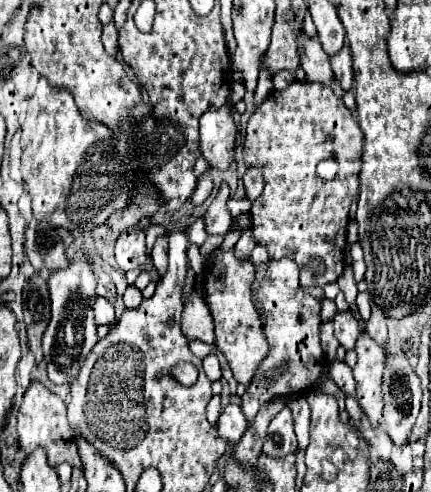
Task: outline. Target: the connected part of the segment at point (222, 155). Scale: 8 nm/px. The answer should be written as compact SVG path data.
M231 102L201 116L201 154L211 168L227 170L235 158L237 126L233 122Z

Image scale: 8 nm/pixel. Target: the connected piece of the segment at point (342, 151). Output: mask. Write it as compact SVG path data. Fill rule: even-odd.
M291 82L285 90L273 90L265 102L255 110L247 124L247 136L243 144L243 158L247 166L257 166L263 172L265 188L251 208L251 228L255 240L265 244L271 260L291 258L301 268L301 288L319 286L335 282L345 268L343 250L347 246L345 234L349 224L349 206L359 192L359 170L361 170L361 150L363 132L353 120L351 112L345 108L343 100L333 94L331 88L311 82ZM323 158L335 158L339 162L339 174L335 180L321 180L315 172ZM309 260L321 260L325 270L313 274L309 270Z

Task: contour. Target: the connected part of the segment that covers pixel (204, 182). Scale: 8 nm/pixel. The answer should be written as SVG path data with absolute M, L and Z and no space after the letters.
M205 172L203 176L197 178L197 186L195 186L193 194L191 194L191 202L193 202L195 206L203 204L211 194L211 190L213 190L213 180L211 180L211 176Z

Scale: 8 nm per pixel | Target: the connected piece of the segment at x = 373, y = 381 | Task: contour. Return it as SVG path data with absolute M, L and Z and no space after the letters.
M363 332L357 338L355 352L357 352L357 364L353 368L353 378L357 384L355 398L363 406L371 424L377 426L377 422L383 418L381 374L385 366L385 350Z

